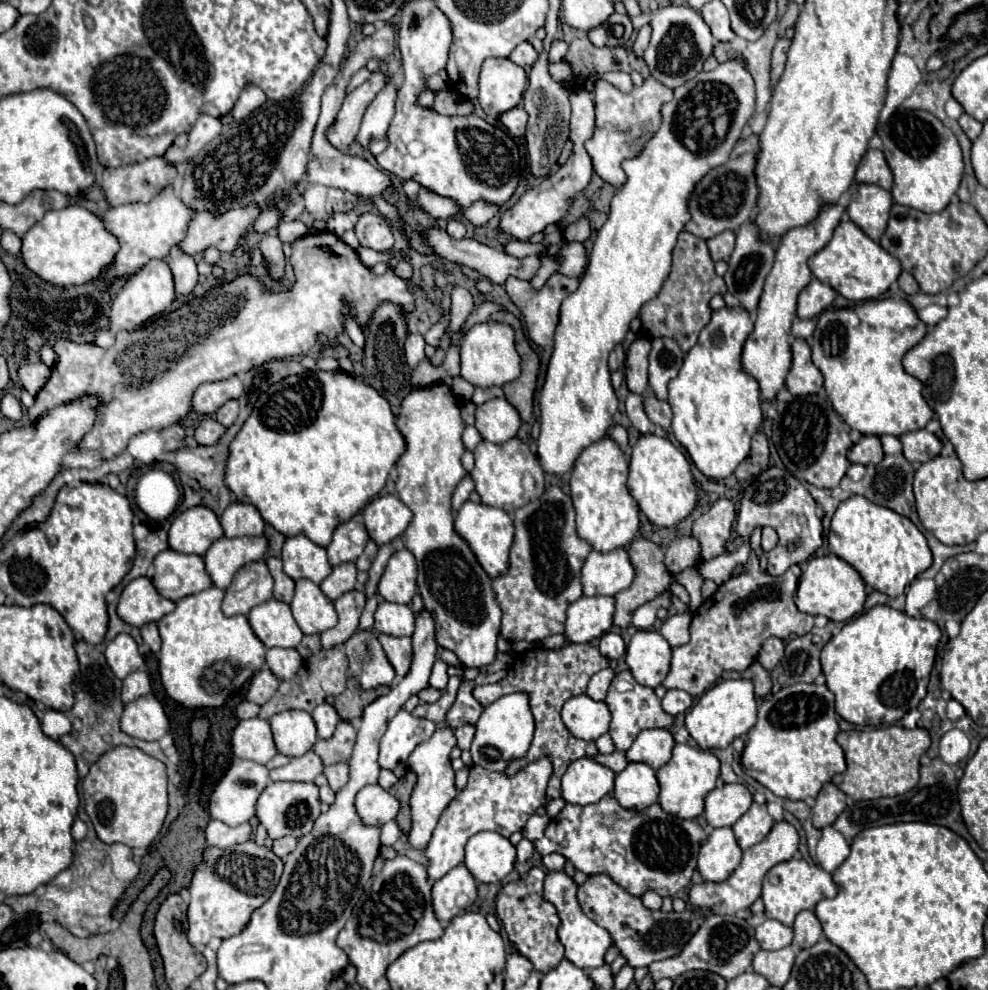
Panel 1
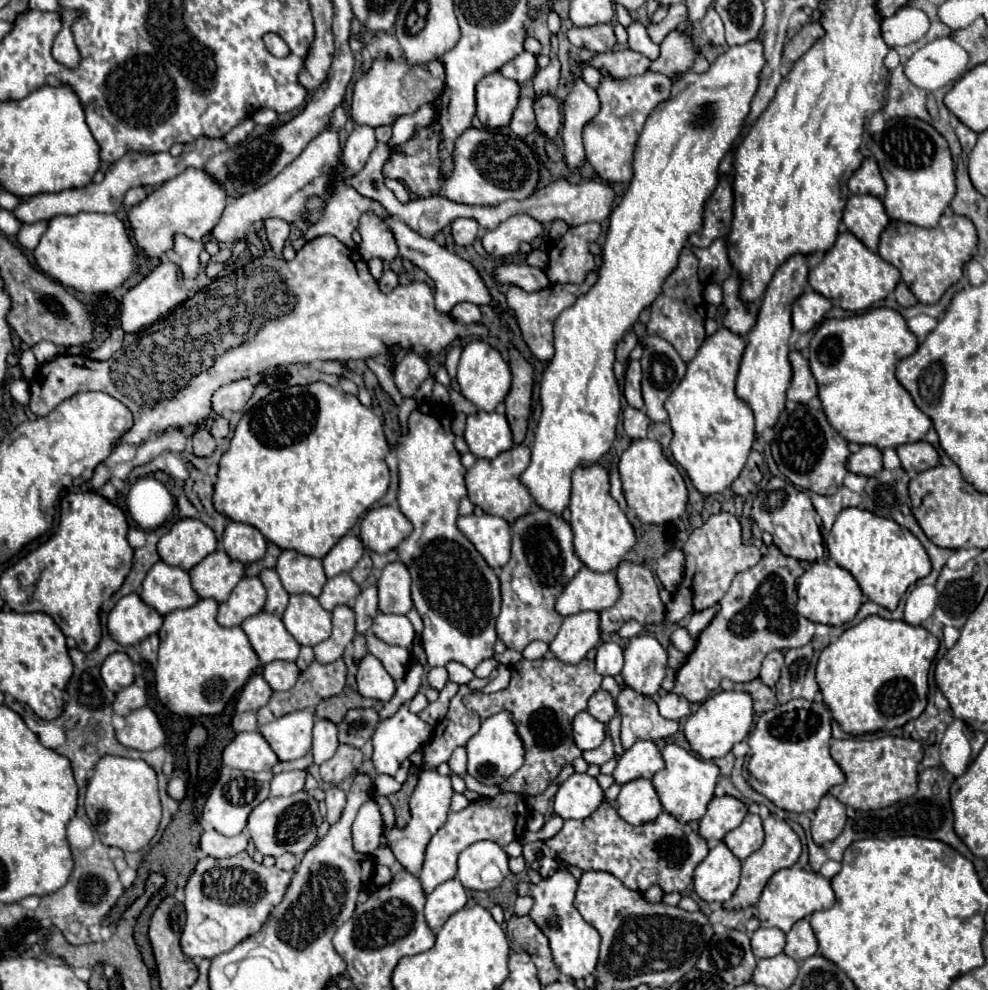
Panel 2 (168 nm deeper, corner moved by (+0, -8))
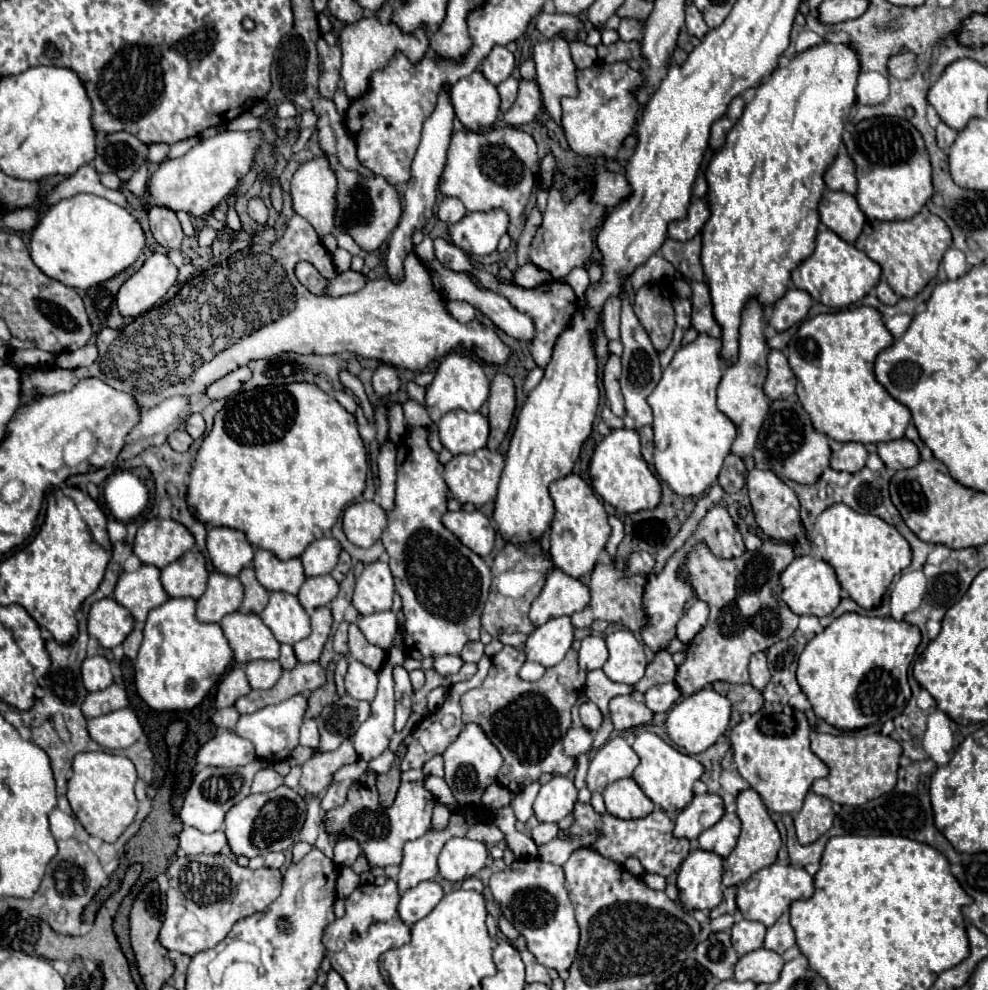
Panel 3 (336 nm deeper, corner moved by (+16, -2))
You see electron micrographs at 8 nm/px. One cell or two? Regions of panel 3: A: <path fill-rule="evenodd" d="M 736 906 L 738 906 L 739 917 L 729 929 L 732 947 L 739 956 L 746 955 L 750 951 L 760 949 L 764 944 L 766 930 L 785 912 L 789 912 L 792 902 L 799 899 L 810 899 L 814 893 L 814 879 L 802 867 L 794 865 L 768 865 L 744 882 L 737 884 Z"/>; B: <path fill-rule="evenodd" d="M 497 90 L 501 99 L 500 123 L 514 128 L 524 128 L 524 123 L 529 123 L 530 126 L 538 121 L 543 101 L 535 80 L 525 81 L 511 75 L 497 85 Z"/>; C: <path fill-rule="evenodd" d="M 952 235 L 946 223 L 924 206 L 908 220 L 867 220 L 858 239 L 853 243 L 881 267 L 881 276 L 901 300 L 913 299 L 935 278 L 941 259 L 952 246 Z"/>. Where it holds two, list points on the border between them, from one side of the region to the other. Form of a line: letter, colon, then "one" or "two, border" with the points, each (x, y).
A: two, border (740, 918), (759, 921), (767, 927)
B: two, border (519, 79), (513, 103), (505, 111), (501, 112)
C: one

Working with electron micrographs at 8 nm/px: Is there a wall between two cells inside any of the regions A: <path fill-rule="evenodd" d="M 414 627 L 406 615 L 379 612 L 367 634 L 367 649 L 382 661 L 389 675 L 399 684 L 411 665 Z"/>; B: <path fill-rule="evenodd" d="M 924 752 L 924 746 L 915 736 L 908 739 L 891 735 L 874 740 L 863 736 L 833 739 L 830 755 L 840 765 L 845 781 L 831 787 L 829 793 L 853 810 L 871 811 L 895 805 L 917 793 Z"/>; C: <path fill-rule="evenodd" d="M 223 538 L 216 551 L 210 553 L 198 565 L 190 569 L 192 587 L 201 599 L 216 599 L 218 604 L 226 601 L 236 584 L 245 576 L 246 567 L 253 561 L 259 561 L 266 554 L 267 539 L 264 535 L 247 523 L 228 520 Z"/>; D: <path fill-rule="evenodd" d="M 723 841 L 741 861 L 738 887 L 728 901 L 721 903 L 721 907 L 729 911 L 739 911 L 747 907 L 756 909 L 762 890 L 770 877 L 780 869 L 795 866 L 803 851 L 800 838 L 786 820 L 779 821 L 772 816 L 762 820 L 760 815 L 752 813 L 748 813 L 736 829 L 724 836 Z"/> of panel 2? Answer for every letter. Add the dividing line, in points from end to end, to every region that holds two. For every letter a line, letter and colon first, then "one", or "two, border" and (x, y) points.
A: two, border (370, 632), (373, 632), (381, 640), (389, 644), (405, 646), (410, 650)
B: one
C: two, border (222, 546), (230, 556), (243, 562), (246, 566)
D: two, border (763, 820), (763, 843), (741, 861)

